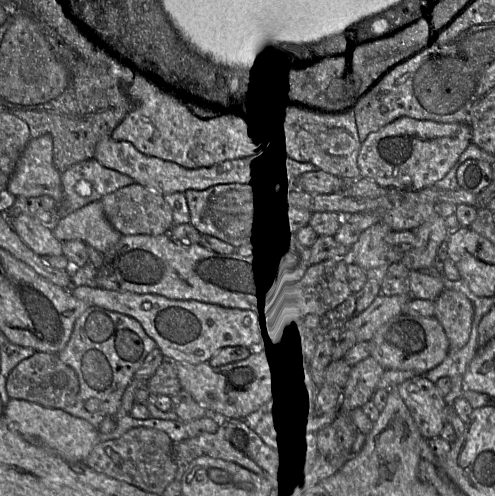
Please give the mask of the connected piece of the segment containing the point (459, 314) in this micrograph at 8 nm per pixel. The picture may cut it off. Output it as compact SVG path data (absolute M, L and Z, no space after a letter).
M446 289L434 303L434 317L441 323L449 339L449 352L461 349L471 334L474 317L471 300L459 289Z

